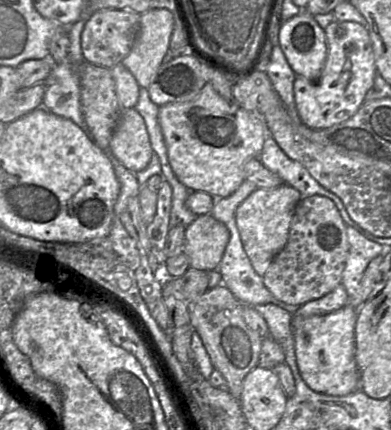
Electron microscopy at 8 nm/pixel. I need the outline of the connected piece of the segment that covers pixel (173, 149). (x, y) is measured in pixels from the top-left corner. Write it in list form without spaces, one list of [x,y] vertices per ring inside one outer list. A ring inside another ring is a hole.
[[[210,83],[191,101],[160,106],[158,121],[175,176],[190,191],[203,191],[214,198],[227,197],[239,188],[246,180],[245,163],[259,157],[269,136],[262,117],[225,99]]]

